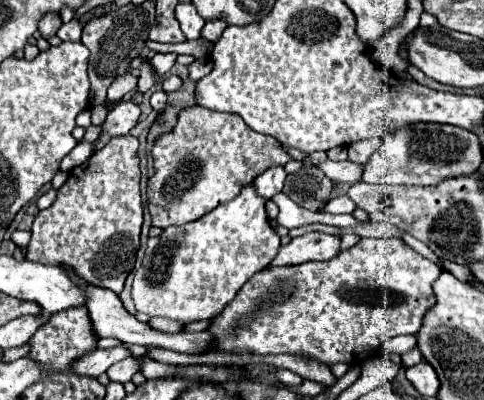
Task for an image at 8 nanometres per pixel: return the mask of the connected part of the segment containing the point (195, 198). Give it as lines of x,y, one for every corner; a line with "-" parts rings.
202,106
182,108
176,126
156,138
152,156
154,176
148,180
148,210
152,226
158,228
202,218
216,206
234,200
264,170
292,160
276,138
250,130
242,116
212,112

